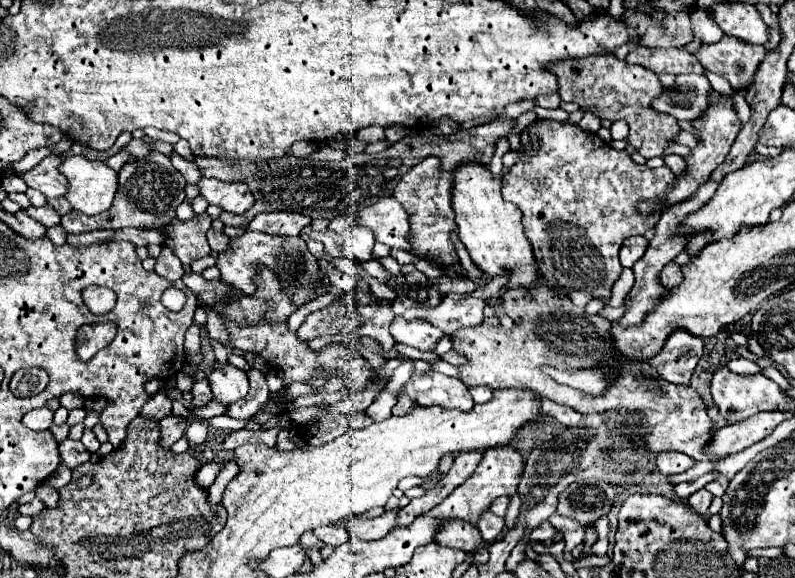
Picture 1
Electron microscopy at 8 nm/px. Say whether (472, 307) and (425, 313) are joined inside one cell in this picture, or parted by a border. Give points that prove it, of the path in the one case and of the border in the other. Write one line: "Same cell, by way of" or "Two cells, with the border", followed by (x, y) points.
Same cell, by way of (449, 313)

